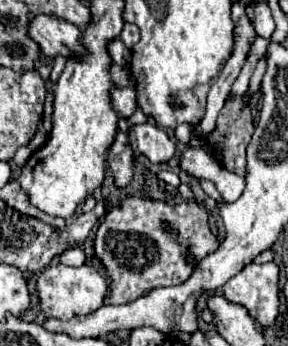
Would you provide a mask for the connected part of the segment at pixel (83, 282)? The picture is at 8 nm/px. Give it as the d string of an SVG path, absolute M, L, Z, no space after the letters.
M54 264L54 266L48 266L38 276L38 292L40 292L42 312L48 318L70 320L72 316L86 316L86 314L98 310L104 304L104 298L108 294L108 282L92 266L70 268L70 266L64 266L64 264Z

